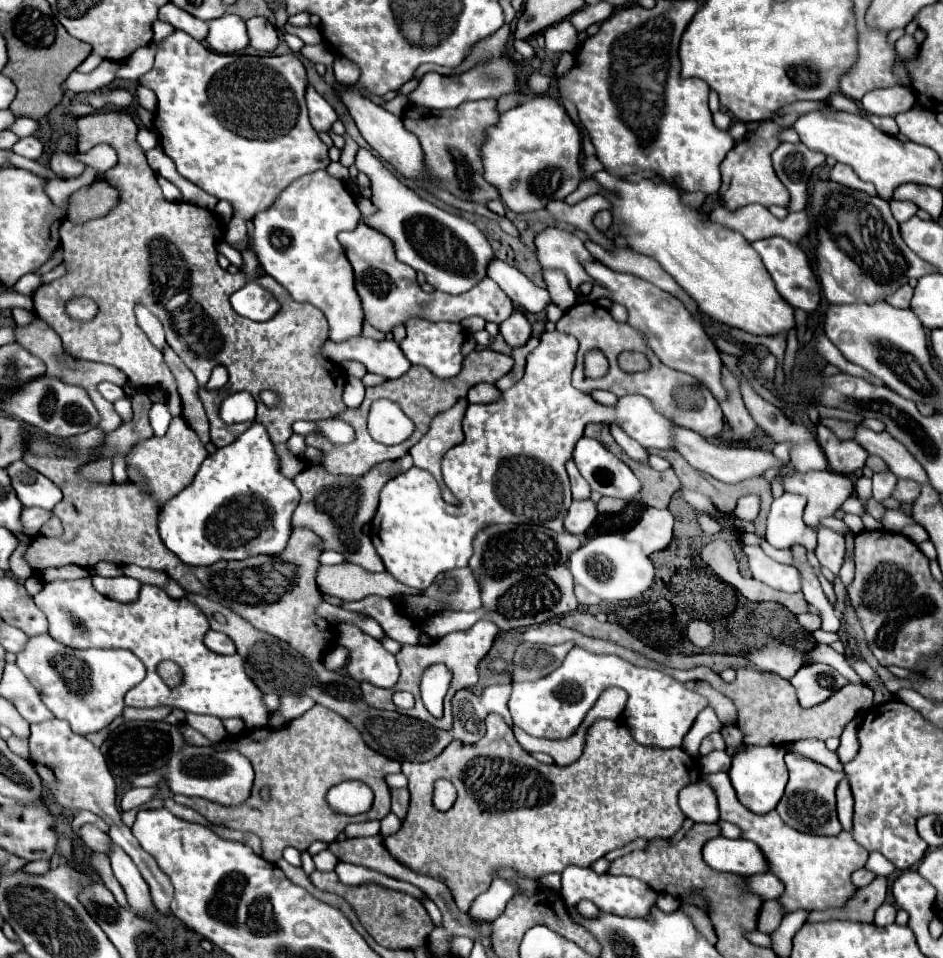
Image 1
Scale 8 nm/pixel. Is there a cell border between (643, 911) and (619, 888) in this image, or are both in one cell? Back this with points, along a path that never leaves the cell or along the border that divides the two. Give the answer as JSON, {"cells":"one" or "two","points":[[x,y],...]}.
{"cells":"one","points":[[630,898]]}

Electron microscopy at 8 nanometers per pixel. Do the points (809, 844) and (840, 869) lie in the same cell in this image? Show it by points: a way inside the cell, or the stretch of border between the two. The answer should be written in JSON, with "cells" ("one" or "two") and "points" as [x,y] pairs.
{"cells":"one","points":[[823,857]]}

